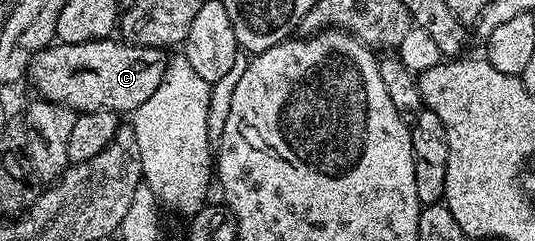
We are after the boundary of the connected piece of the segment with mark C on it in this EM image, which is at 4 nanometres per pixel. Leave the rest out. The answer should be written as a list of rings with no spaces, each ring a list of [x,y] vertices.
[[[109,36],[96,42],[47,46],[32,58],[26,78],[32,81],[35,93],[48,102],[60,102],[77,112],[112,110],[124,116],[153,95],[162,82],[165,63],[165,51],[159,46],[135,46]]]

